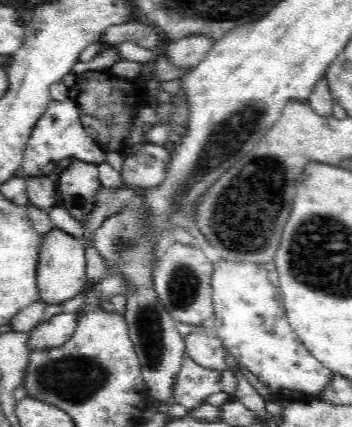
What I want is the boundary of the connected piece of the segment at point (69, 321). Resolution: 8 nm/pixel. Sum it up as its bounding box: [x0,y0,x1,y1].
[28,312,77,351]

